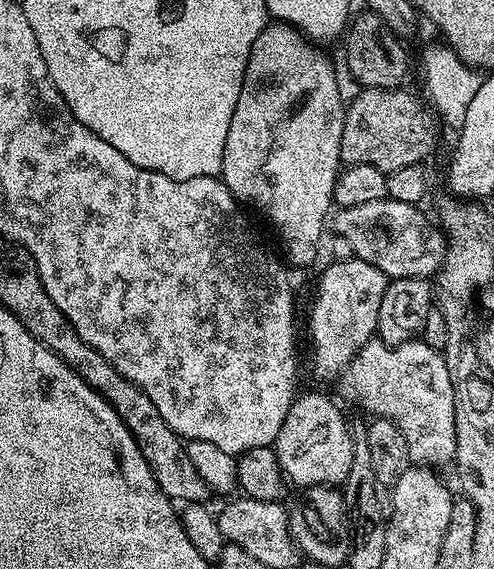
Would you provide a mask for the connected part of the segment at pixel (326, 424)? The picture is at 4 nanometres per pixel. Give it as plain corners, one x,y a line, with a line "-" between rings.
323,392
296,395
273,445
283,475
292,485
300,484
303,490
315,484
342,485
349,474
349,466
353,466
355,446
342,410

